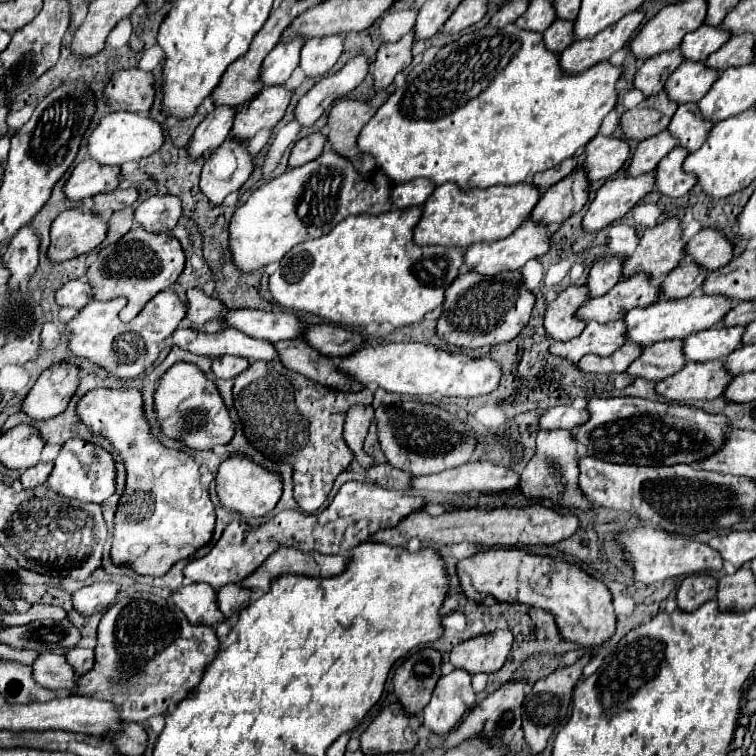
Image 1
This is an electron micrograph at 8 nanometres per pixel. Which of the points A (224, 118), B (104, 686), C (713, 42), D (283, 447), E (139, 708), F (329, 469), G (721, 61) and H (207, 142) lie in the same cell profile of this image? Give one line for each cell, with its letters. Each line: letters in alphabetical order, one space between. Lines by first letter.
A H
B E
C
D F
G

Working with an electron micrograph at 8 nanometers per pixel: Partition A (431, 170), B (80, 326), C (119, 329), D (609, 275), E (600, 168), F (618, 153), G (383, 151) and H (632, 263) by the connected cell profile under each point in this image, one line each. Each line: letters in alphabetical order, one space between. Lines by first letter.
A G
B C
D
E F
H

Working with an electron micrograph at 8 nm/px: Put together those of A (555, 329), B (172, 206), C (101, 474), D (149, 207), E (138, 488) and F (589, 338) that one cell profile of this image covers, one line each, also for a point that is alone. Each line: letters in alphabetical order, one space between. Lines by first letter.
A
B D
C
E
F

